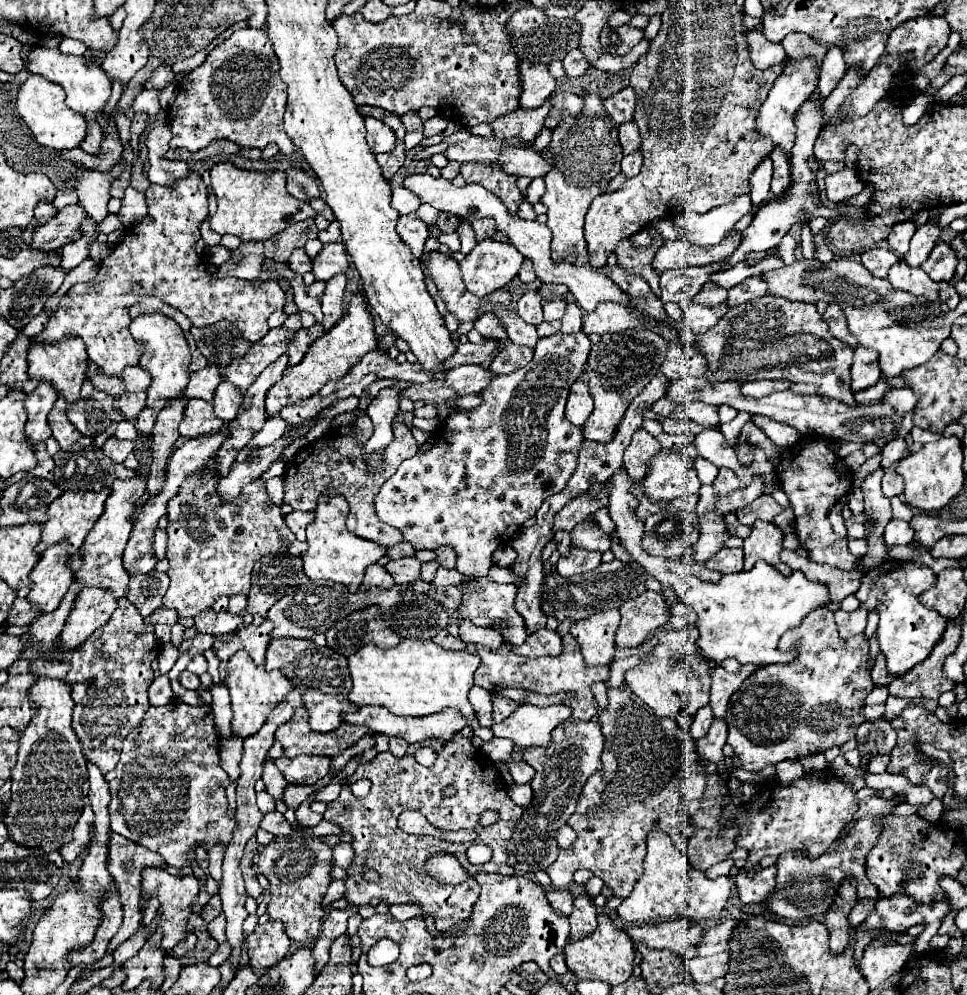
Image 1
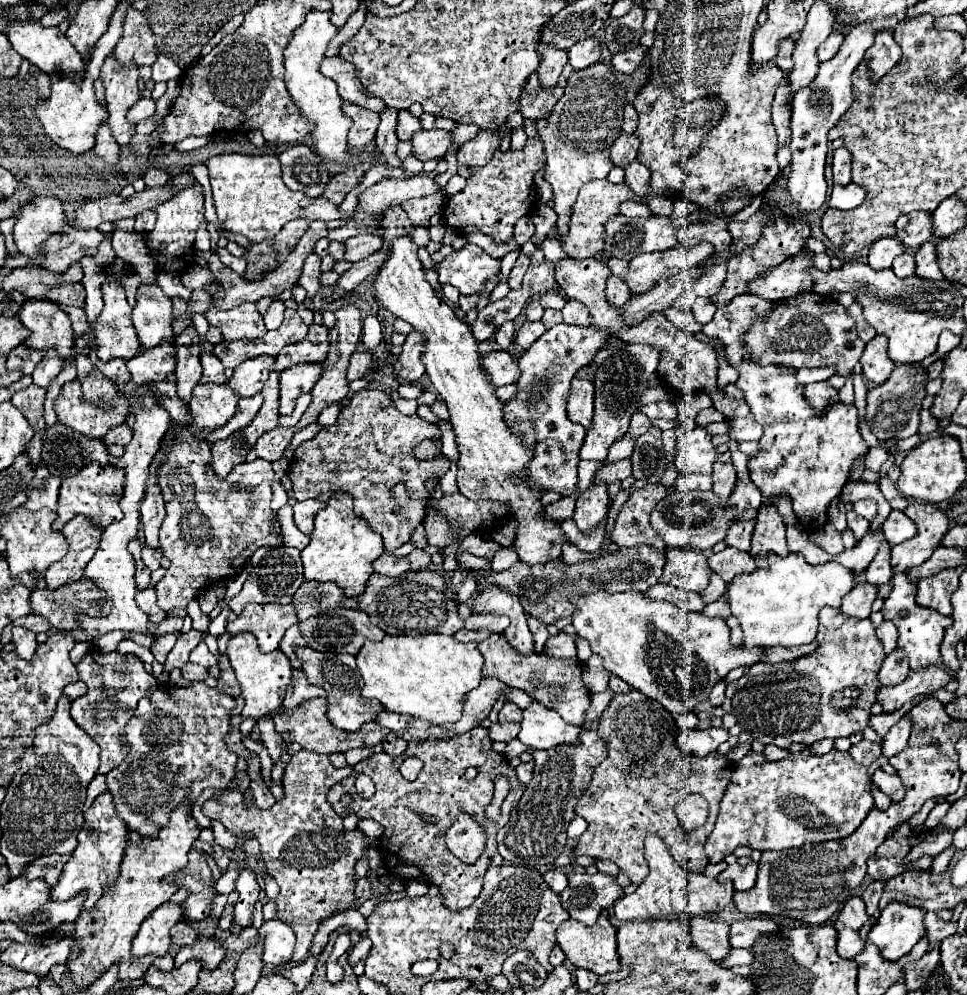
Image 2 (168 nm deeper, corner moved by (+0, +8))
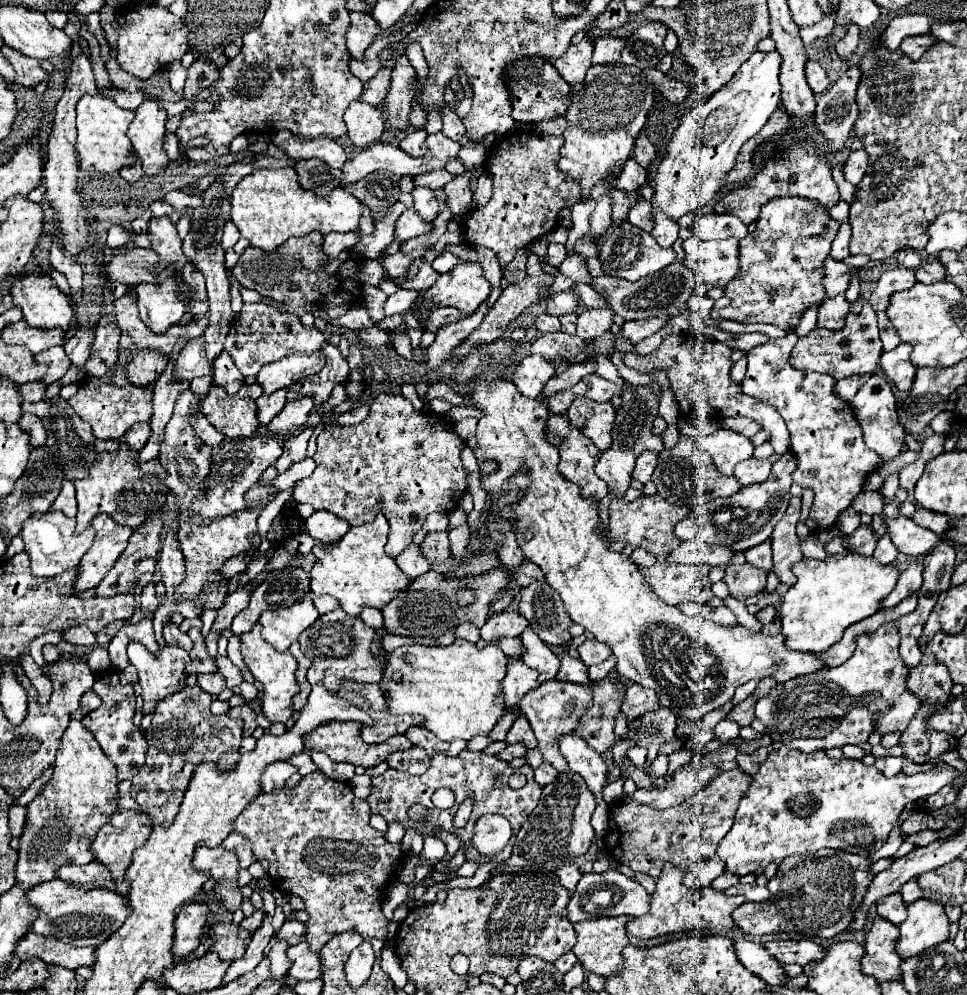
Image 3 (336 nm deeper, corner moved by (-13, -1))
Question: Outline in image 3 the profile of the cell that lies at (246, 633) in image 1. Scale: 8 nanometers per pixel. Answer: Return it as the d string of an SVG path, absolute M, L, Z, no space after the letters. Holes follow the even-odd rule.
M306 595L298 603L286 609L266 611L260 617L264 639L278 651L288 651L288 647L298 639L298 635L308 629L318 619L318 609Z

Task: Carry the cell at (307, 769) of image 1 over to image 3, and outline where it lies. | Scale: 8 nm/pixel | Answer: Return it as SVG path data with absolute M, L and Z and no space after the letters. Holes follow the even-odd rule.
M314 771L292 789L282 787L270 793L262 793L252 801L236 819L234 829L248 837L254 847L256 859L264 857L270 861L268 877L272 883L290 895L298 895L306 903L306 911L310 915L308 929L308 945L314 951L320 951L332 935L340 931L358 931L366 941L370 939L382 939L386 941L388 923L384 919L384 913L380 909L382 897L384 897L384 885L386 881L392 881L396 877L398 865L400 865L400 843L388 843L384 839L382 831L376 831L368 823L370 819L370 807L366 801L354 797L348 783L334 781L326 777L322 771Z

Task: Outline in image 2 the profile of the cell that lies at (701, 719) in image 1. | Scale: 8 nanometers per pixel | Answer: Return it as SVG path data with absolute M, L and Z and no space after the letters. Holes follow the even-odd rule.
M717 682L717 686L711 690L711 696L709 696L709 702L711 706L721 706L723 704L723 698L725 698L725 682Z

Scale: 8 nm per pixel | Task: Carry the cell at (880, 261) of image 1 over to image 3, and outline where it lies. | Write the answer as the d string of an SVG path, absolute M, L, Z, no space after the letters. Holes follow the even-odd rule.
M904 249L904 251L898 251L896 253L896 259L898 259L898 265L900 267L906 267L906 269L918 269L920 267L920 255L912 249Z

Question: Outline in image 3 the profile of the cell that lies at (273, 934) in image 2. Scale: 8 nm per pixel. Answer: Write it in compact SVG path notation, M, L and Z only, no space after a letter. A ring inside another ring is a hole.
M306 943L292 945L288 949L288 957L292 961L292 967L288 971L290 977L294 979L318 979L322 975L322 957L320 953L312 951Z

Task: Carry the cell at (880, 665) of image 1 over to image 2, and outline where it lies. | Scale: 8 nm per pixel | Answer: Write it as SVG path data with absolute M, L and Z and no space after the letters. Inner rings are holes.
M885 620L879 628L877 628L877 638L881 640L883 644L883 650L885 650L885 656L889 656L895 648L897 648L897 628L893 622Z

